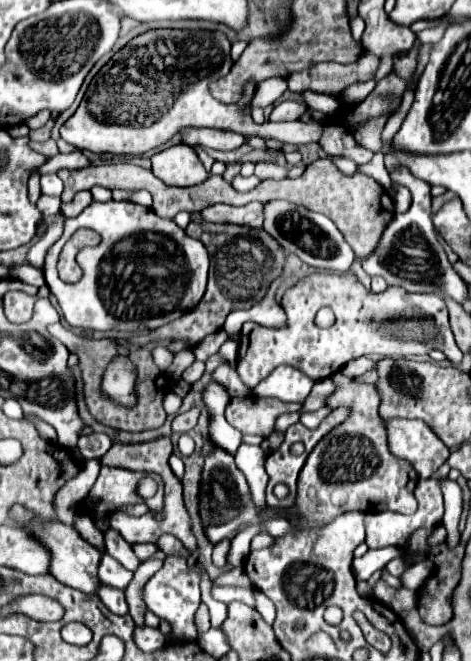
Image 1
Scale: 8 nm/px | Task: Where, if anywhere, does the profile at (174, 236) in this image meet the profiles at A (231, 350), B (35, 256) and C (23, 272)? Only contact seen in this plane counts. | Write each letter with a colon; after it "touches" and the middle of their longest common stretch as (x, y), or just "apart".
A: apart
B: touches (53, 243)
C: touches (44, 276)

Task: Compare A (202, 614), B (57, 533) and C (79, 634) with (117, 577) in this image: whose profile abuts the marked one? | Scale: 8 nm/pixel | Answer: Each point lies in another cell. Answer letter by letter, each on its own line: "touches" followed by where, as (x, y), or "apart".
A: apart
B: touches (98, 568)
C: apart

